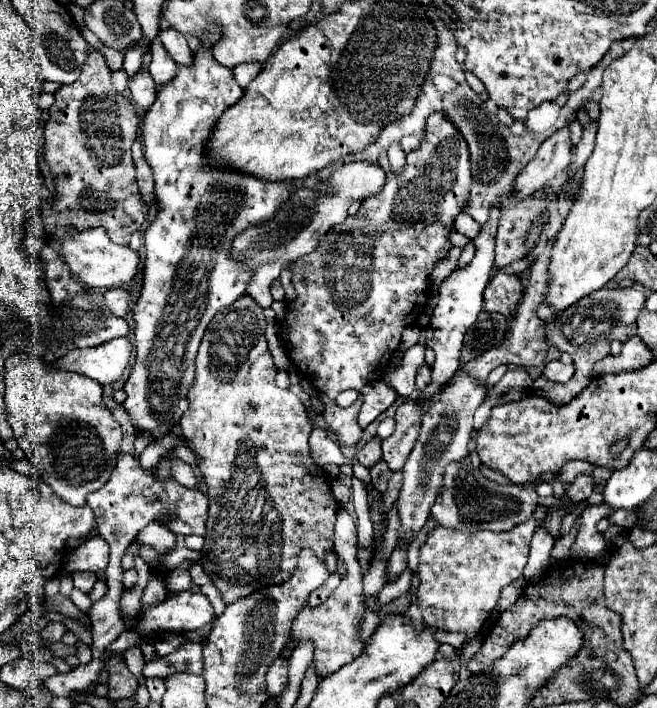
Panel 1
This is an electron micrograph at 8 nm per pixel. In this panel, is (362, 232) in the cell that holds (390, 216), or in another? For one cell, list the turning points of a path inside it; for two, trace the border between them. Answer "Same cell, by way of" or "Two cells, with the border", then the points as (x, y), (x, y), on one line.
Same cell, by way of (376, 222)

